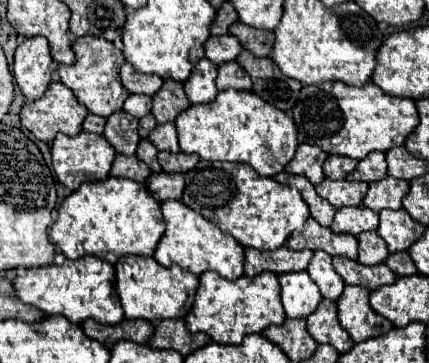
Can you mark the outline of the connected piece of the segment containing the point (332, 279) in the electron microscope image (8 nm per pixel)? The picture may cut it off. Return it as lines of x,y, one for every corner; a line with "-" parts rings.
315,251
313,253
313,259
309,261
309,267
307,267
307,273
309,277
319,285
321,289
321,295
325,299
331,299
331,301
337,301
345,283
343,279
335,273
333,265
331,265
331,257
325,253
325,251

